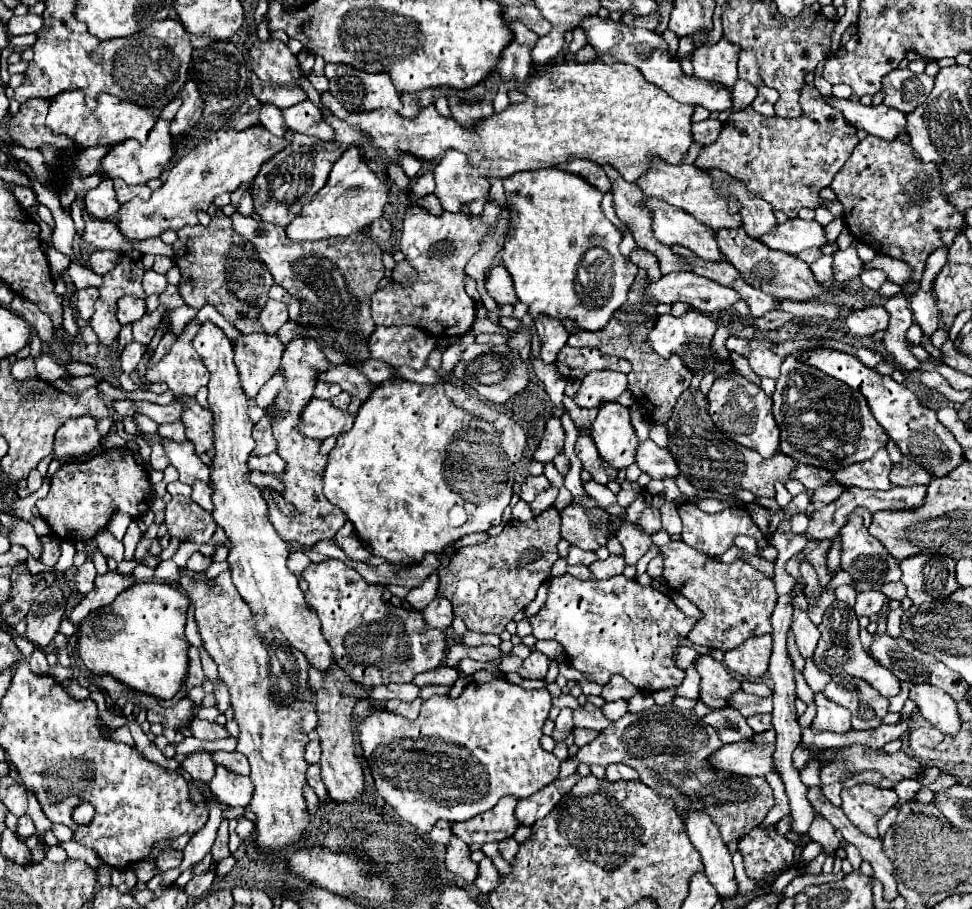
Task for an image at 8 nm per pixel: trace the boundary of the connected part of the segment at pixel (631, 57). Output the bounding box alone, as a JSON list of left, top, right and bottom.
[581,15,731,111]

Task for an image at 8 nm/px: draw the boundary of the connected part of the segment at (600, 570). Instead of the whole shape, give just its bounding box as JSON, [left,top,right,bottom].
[589,555,625,579]

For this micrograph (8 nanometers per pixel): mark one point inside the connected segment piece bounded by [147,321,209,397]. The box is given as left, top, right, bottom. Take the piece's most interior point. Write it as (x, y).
(182, 369)

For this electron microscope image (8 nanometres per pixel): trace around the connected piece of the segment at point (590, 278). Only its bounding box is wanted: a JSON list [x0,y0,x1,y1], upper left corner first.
[503,167,639,331]

